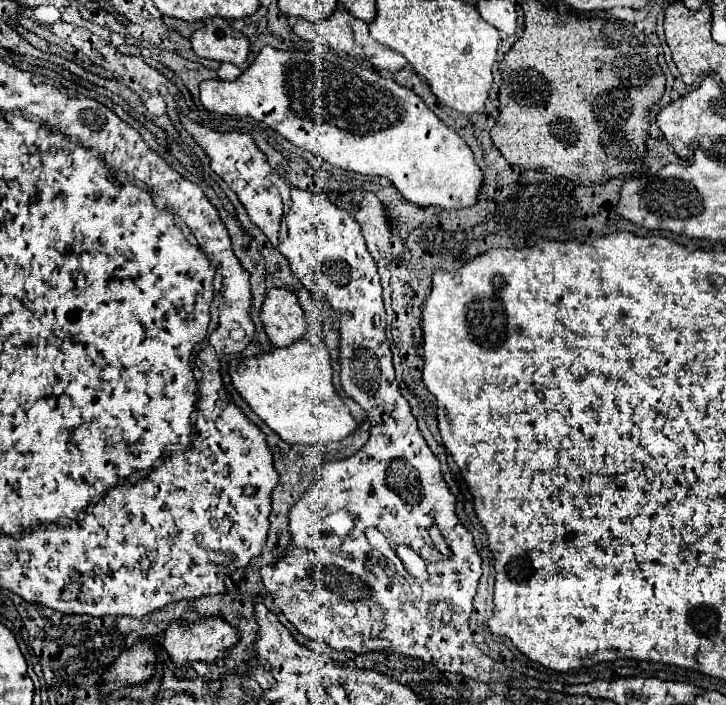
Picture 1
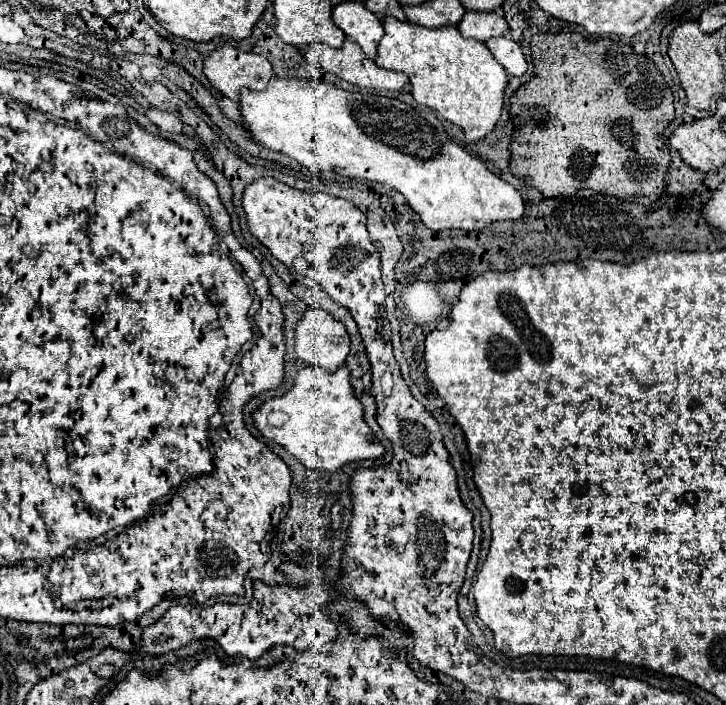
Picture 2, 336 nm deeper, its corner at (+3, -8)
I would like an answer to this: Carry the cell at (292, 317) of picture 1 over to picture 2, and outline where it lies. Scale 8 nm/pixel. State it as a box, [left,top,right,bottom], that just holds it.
[295,309,349,371]

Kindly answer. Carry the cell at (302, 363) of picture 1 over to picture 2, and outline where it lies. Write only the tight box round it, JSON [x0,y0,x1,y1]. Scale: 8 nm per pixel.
[253,365,385,473]

